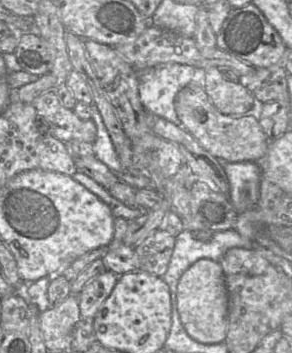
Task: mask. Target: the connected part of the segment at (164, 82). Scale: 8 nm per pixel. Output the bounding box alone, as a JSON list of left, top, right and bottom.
[137,63,205,127]

